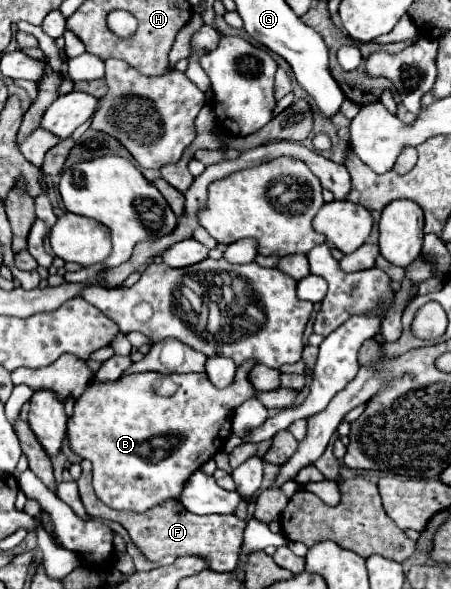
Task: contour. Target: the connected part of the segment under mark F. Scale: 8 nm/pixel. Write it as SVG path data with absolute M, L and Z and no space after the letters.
M82 461L82 477L76 481L80 499L94 519L112 519L118 521L132 537L132 541L144 551L144 555L152 561L160 561L166 555L200 555L210 561L210 569L214 571L234 571L236 559L242 545L242 535L246 521L238 519L234 514L229 515L194 515L188 513L178 501L164 501L162 505L156 505L150 509L150 513L118 513L116 509L106 509L102 501L98 501L94 489L92 489L92 465L90 461Z

